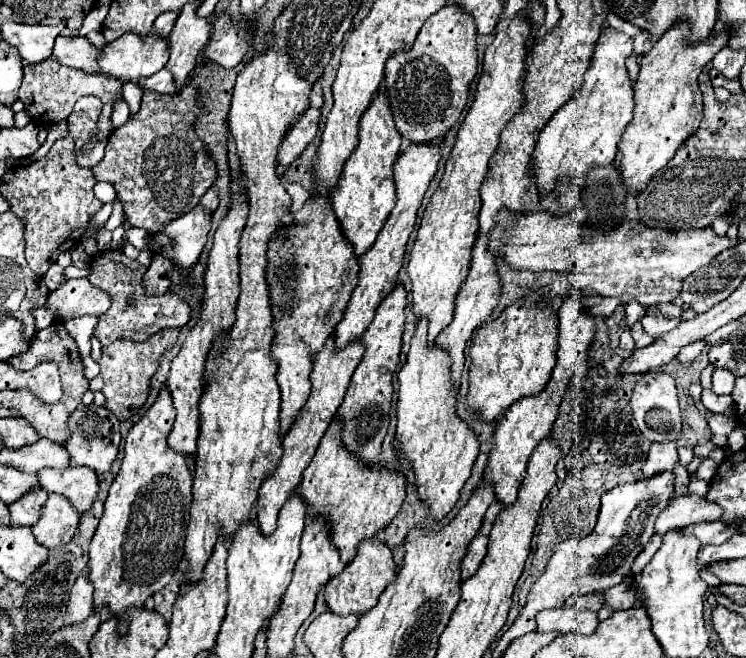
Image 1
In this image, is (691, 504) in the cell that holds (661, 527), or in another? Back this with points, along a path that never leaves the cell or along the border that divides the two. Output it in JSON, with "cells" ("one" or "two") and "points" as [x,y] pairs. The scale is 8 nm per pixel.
{"cells":"one","points":[[676,518]]}

